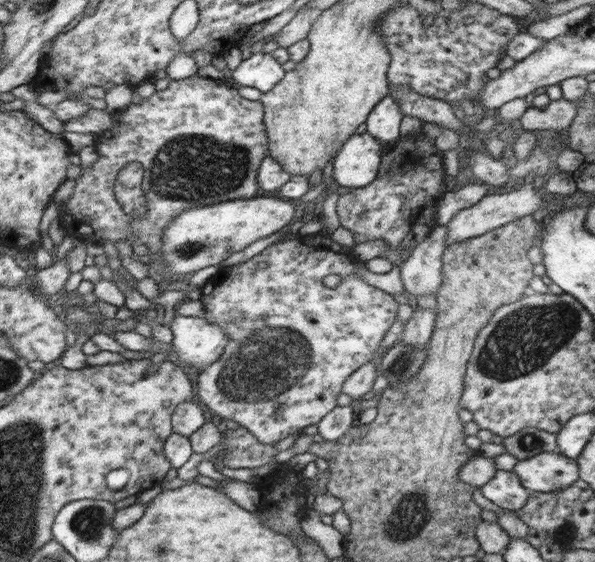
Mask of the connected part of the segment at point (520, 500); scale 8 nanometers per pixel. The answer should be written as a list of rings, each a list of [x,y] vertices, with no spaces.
[[[496,470],[494,477],[480,487],[482,495],[504,510],[516,511],[526,505],[529,490],[512,470]]]

